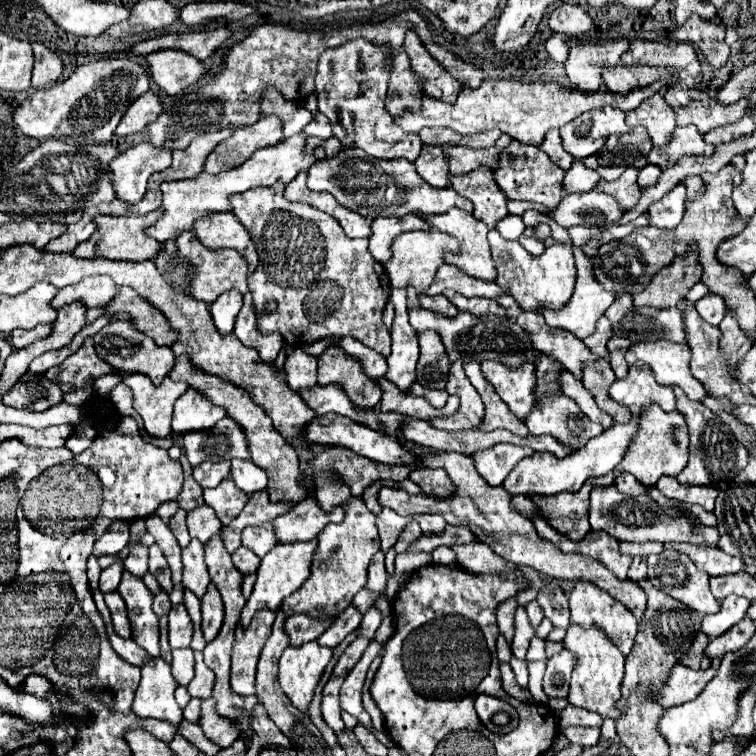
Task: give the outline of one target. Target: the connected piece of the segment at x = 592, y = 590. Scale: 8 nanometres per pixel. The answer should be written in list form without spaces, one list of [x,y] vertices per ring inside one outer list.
[[[578,580],[570,592],[570,620],[584,628],[588,628],[590,624],[600,626],[624,656],[630,652],[630,648],[634,644],[634,636],[638,632],[638,624],[636,624],[632,612],[628,612],[628,608],[624,608],[624,604],[620,604],[616,598],[608,596],[608,592],[596,588],[596,584],[586,584],[584,580]]]

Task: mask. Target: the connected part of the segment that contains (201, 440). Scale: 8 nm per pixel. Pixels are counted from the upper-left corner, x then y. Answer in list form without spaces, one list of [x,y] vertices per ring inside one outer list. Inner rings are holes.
[[[228,416],[216,422],[206,432],[184,432],[182,436],[186,458],[192,466],[204,460],[248,460],[248,446],[242,428]]]

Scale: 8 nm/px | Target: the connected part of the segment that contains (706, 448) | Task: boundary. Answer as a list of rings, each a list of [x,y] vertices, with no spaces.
[[[674,388],[676,394],[676,410],[680,410],[688,422],[690,430],[690,460],[688,466],[676,476],[680,484],[698,484],[698,486],[714,486],[716,490],[726,490],[728,484],[738,476],[740,470],[748,464],[750,452],[732,436],[730,428],[702,402],[688,400],[680,388]]]

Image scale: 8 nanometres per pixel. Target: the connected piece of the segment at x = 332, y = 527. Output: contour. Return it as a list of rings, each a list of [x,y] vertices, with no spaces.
[[[314,472],[314,498],[326,512],[332,512],[332,508],[344,504],[344,520],[340,524],[328,524],[324,532],[320,532],[312,572],[306,582],[292,596],[288,596],[288,600],[284,600],[282,610],[286,614],[304,612],[310,616],[338,616],[364,588],[368,564],[380,550],[380,542],[376,540],[376,518],[366,508],[362,498],[352,496],[350,488],[340,482],[334,472]]]

